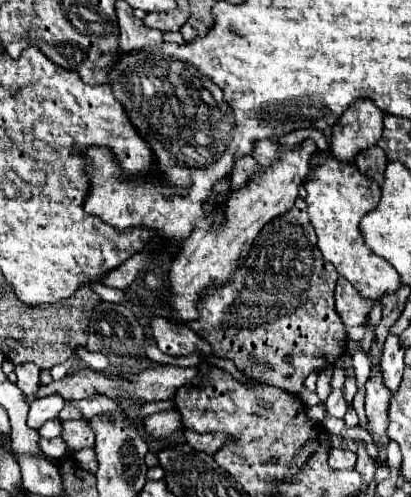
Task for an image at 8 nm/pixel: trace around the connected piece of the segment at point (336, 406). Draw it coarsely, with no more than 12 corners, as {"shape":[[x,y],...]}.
{"shape":[[332,389],[326,401],[328,415],[344,417],[344,391]]}

